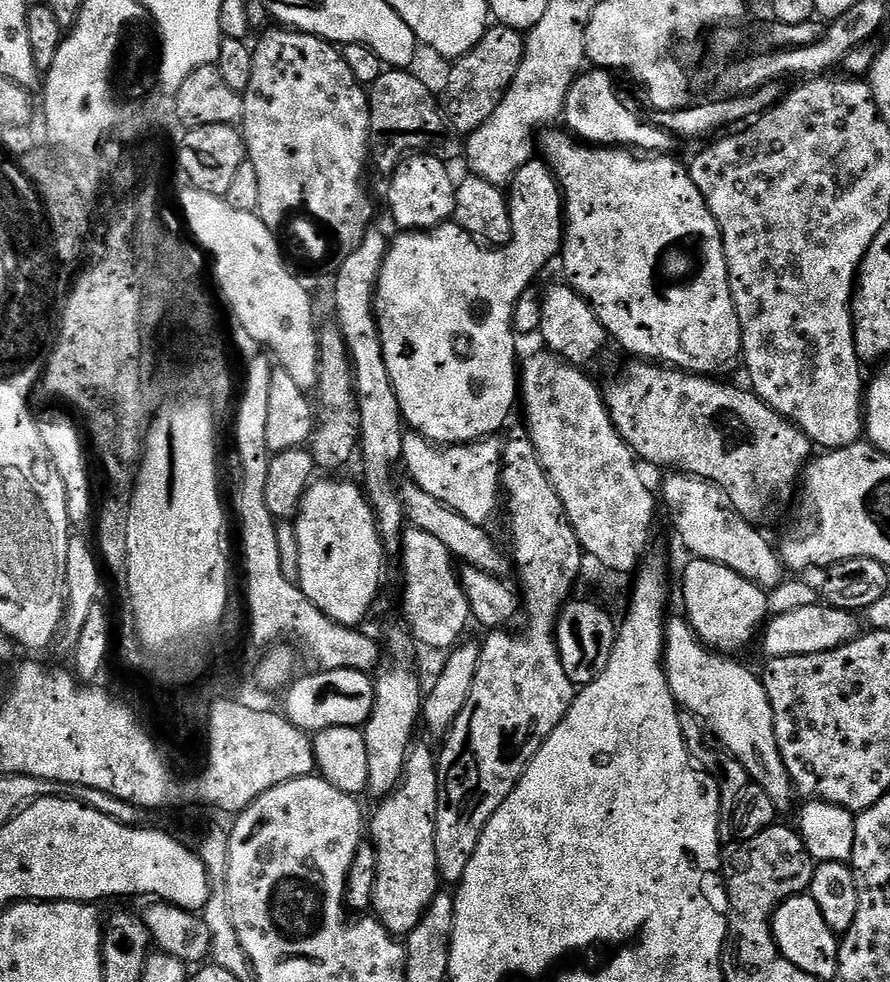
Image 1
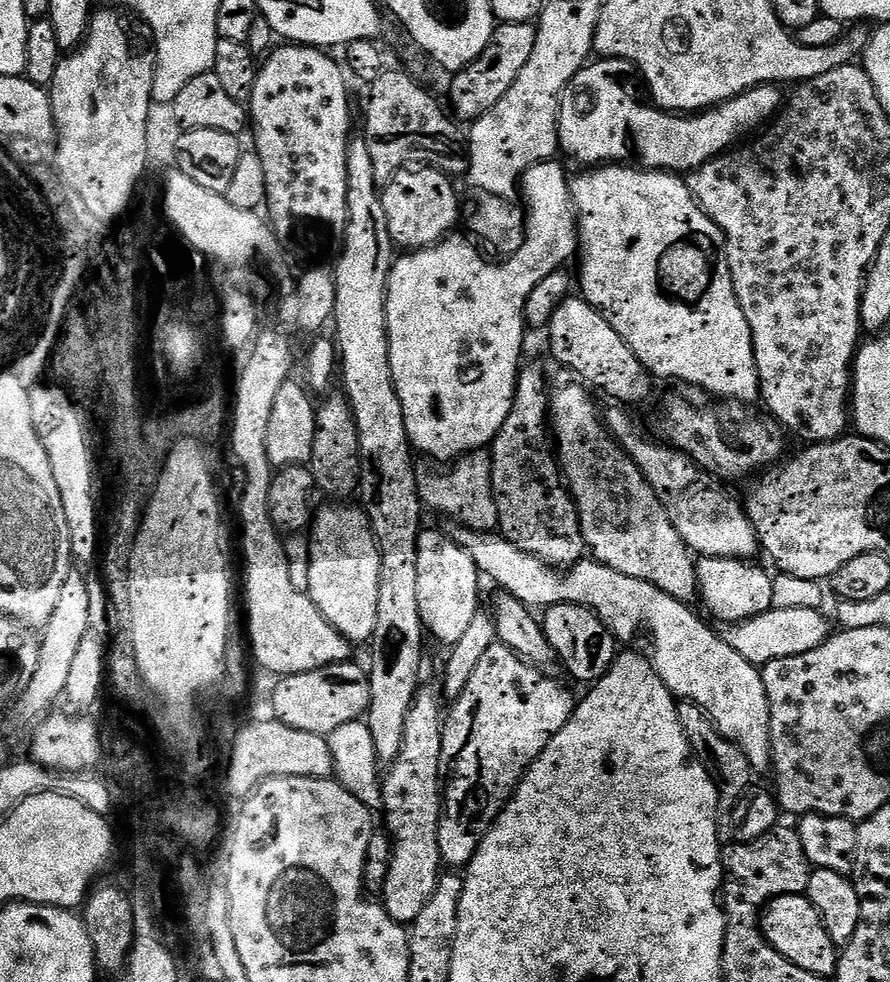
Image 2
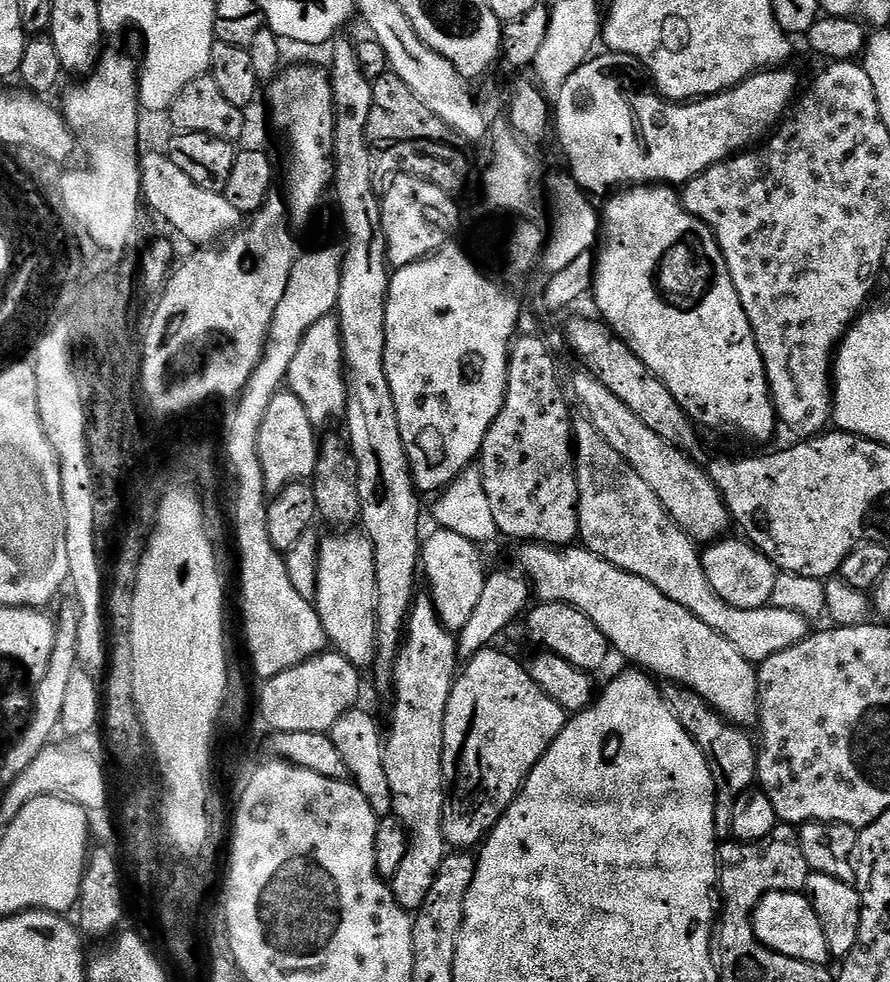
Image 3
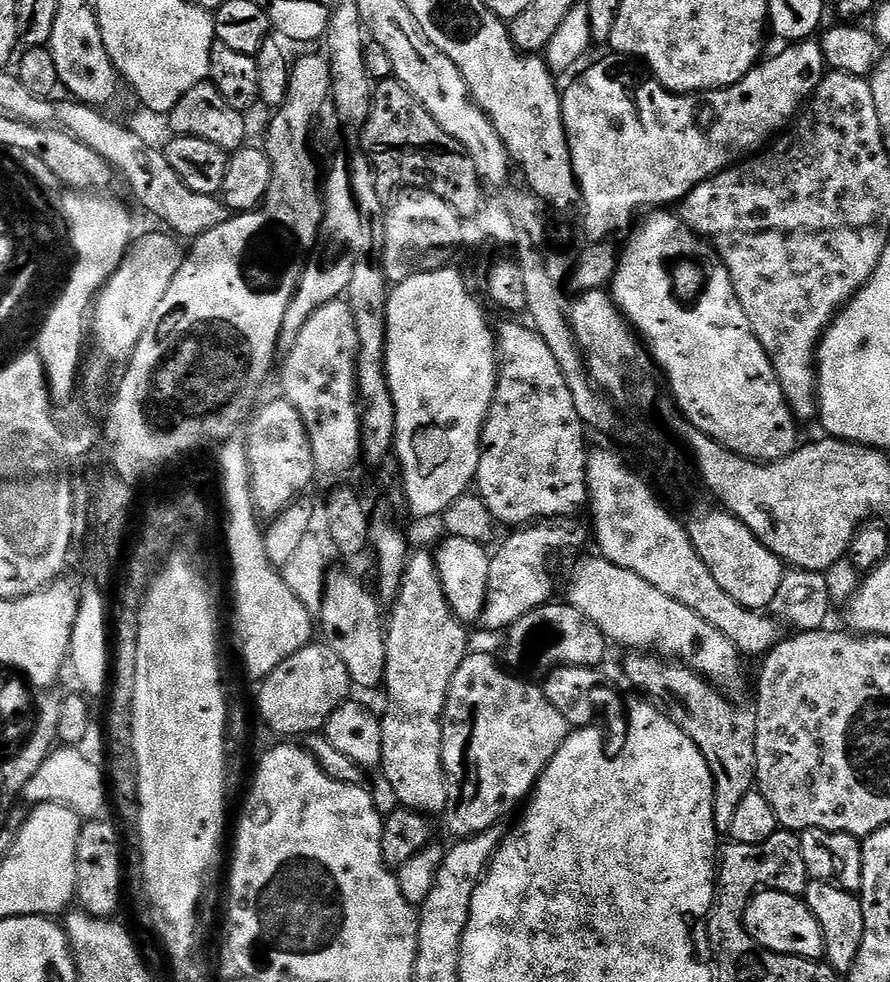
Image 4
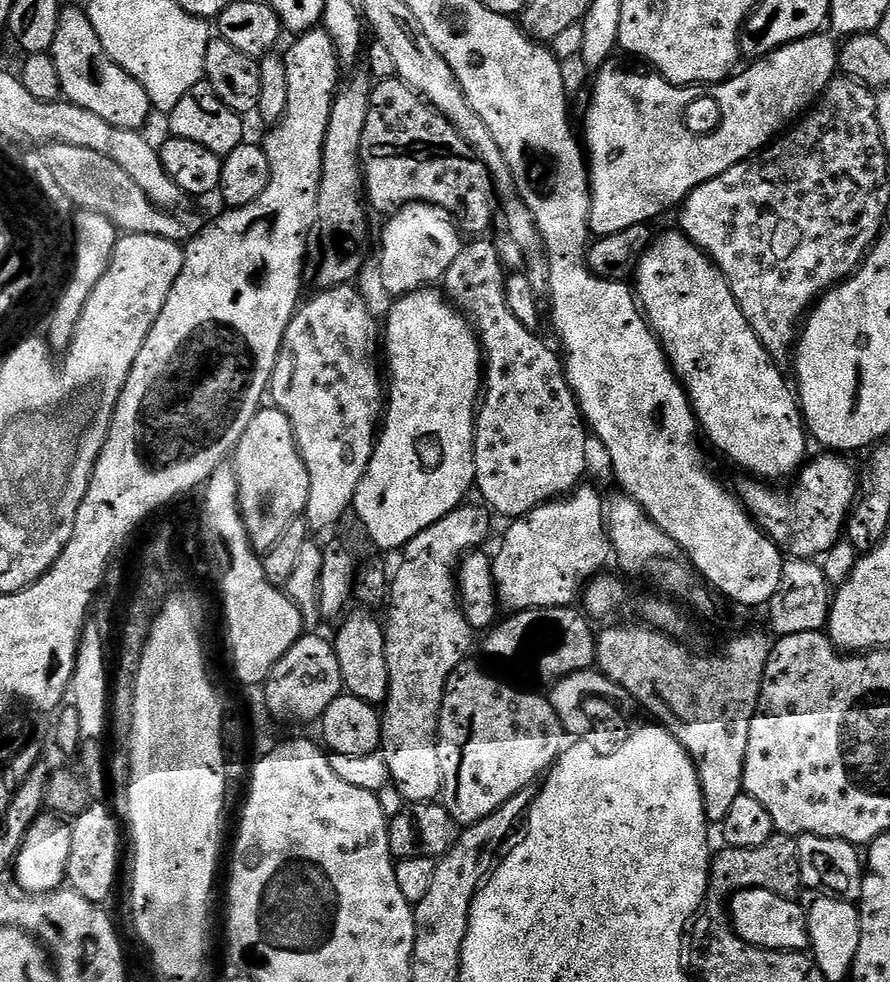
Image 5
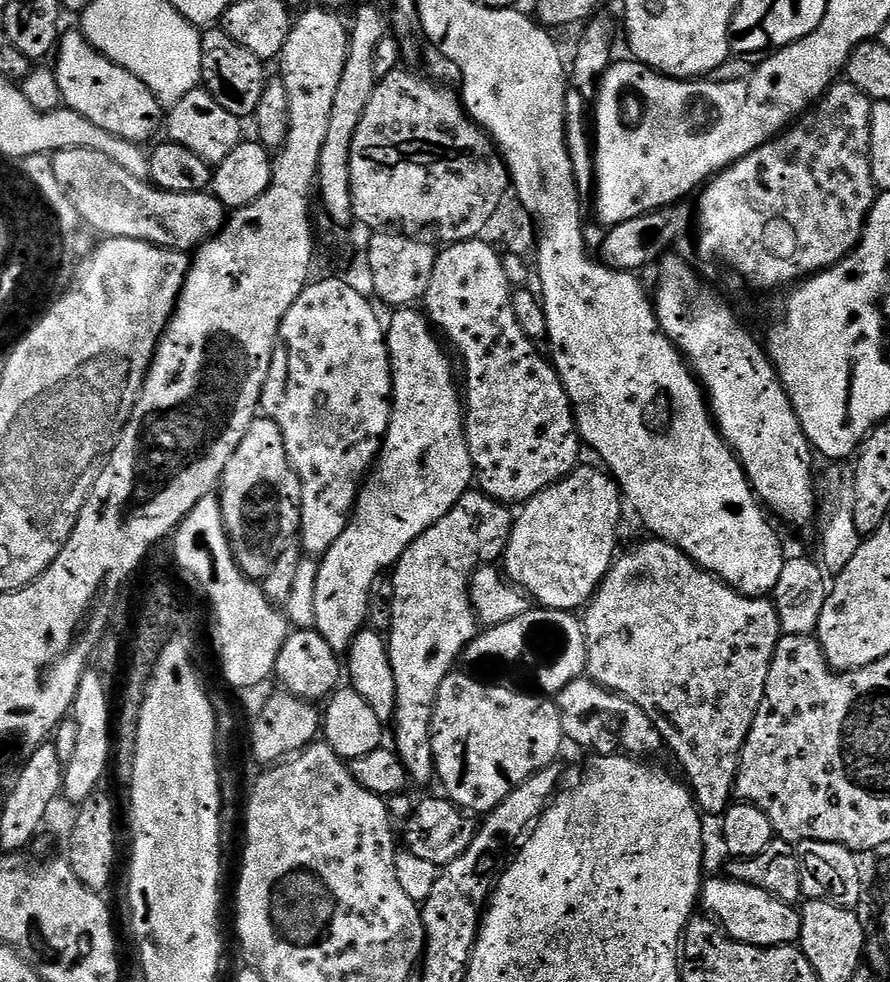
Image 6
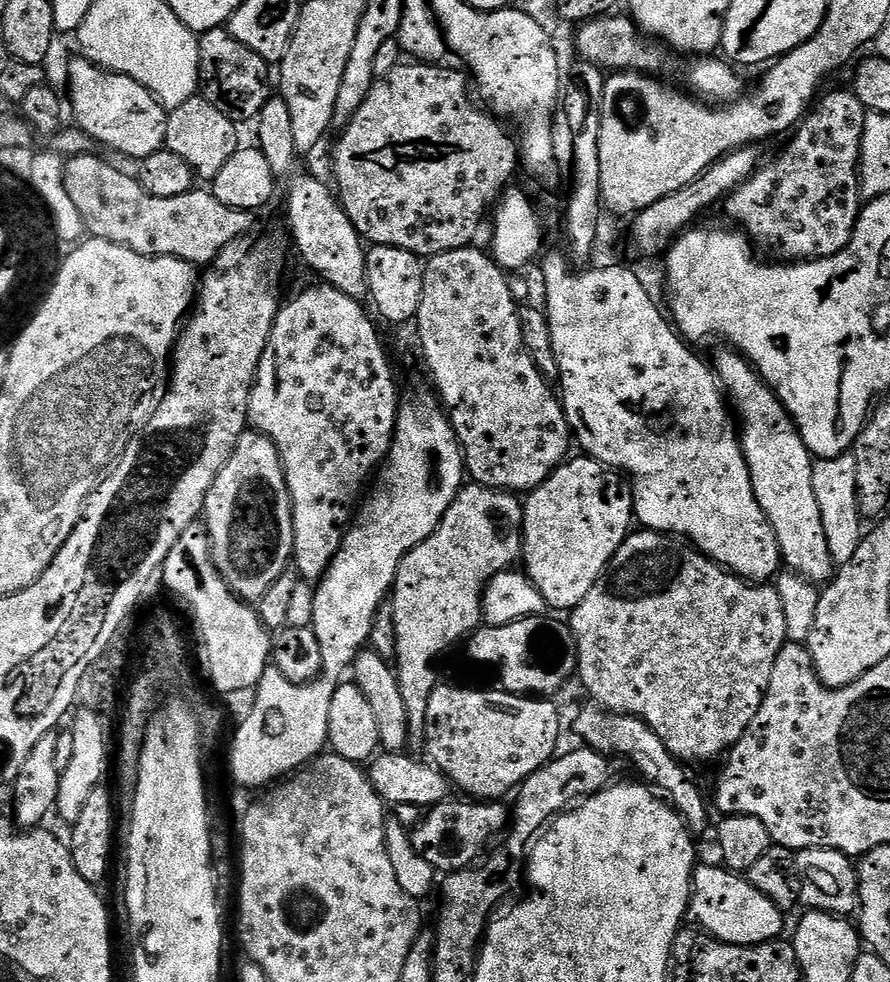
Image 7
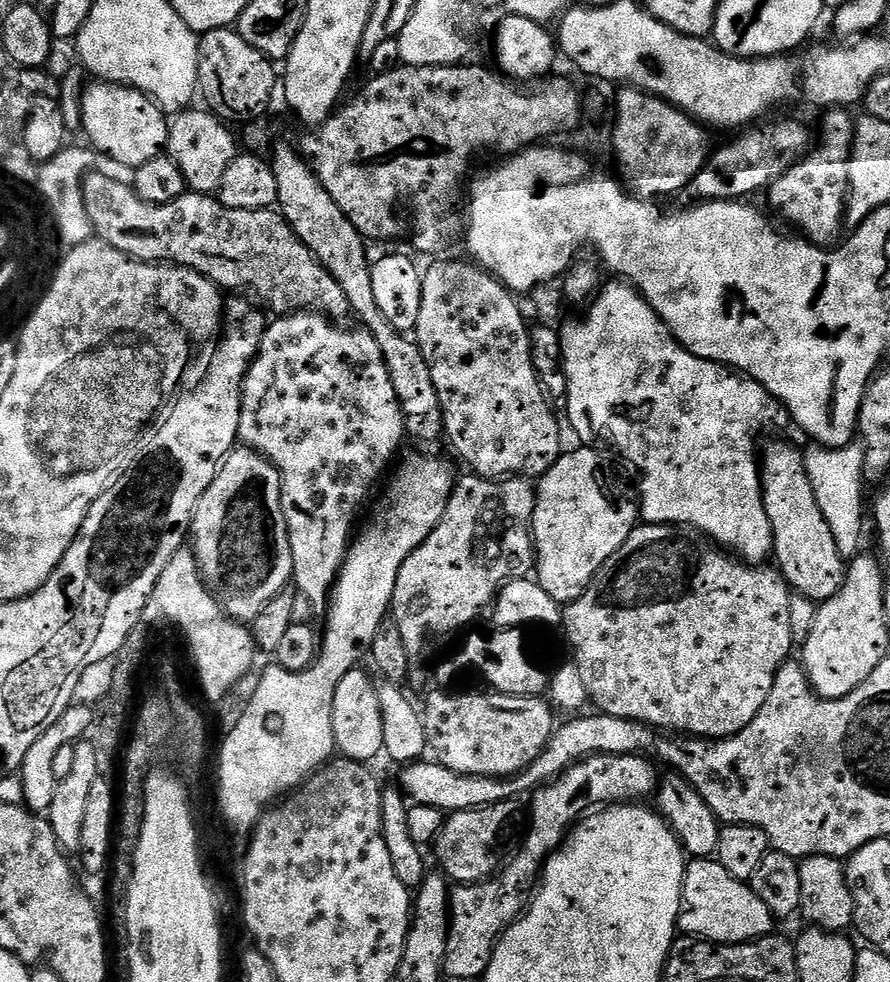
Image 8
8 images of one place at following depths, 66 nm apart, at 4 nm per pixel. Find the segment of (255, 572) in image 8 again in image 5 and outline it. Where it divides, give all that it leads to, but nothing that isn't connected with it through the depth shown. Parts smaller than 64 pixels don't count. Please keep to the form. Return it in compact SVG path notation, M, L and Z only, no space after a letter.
M275 406L261 407L254 418L250 418L246 434L242 434L236 444L235 460L240 517L244 520L252 547L261 554L267 554L282 534L286 534L289 526L307 513L310 498L310 474L286 413Z

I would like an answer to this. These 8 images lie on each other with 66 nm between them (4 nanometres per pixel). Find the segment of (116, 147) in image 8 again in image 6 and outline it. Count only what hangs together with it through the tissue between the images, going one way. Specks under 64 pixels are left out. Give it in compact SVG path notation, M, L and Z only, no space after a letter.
M76 30L76 32L65 31L61 35L58 41L58 47L54 52L54 71L56 77L58 78L58 90L60 91L60 98L63 104L63 107L74 110L78 114L82 114L82 118L88 119L90 122L94 122L94 126L98 126L101 130L107 130L110 134L114 134L118 140L125 140L126 142L134 142L141 146L147 145L147 140L155 134L156 131L161 131L162 128L162 105L159 100L156 99L156 96L151 92L149 88L144 85L140 79L138 79L134 74L127 72L122 66L118 66L110 58L106 58L100 51L98 51L87 38L85 38L83 31Z

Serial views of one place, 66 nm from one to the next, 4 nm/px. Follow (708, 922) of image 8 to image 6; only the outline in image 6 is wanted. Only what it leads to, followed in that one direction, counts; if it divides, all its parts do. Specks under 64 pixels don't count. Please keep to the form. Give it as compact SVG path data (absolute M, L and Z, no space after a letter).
M708 878L703 881L702 908L705 908L705 913L715 917L732 939L759 948L783 948L799 941L800 913L789 901L779 900L766 890L744 884L740 880L723 879Z

